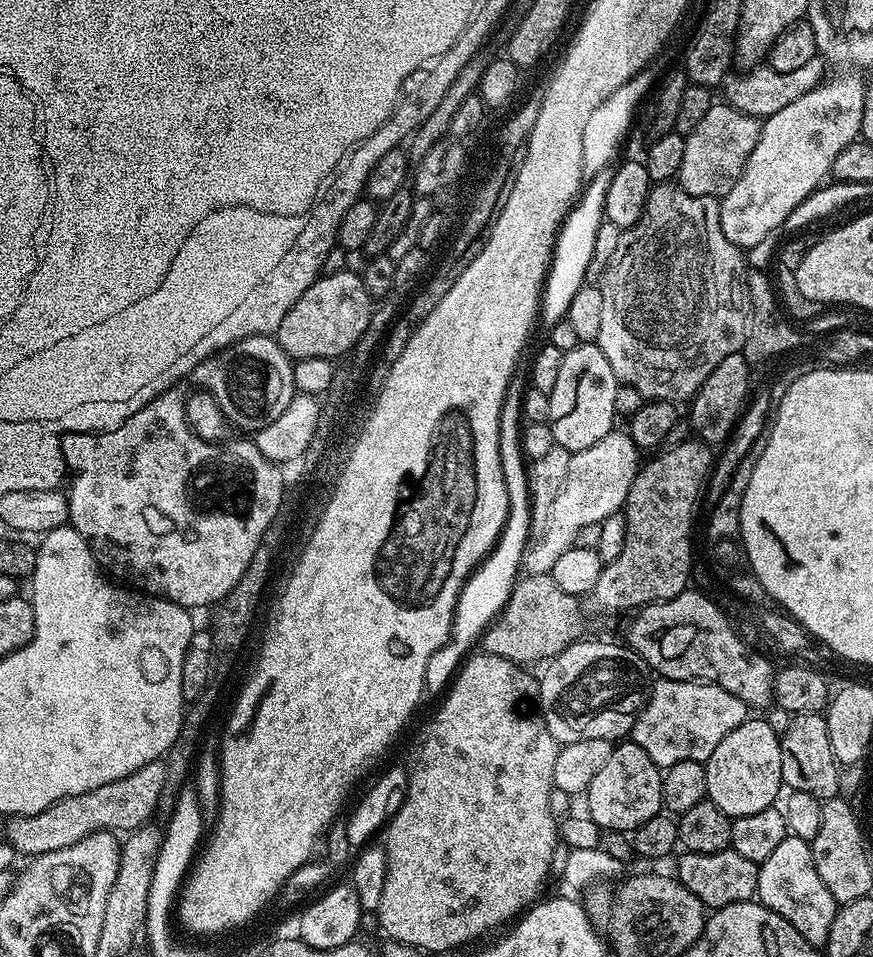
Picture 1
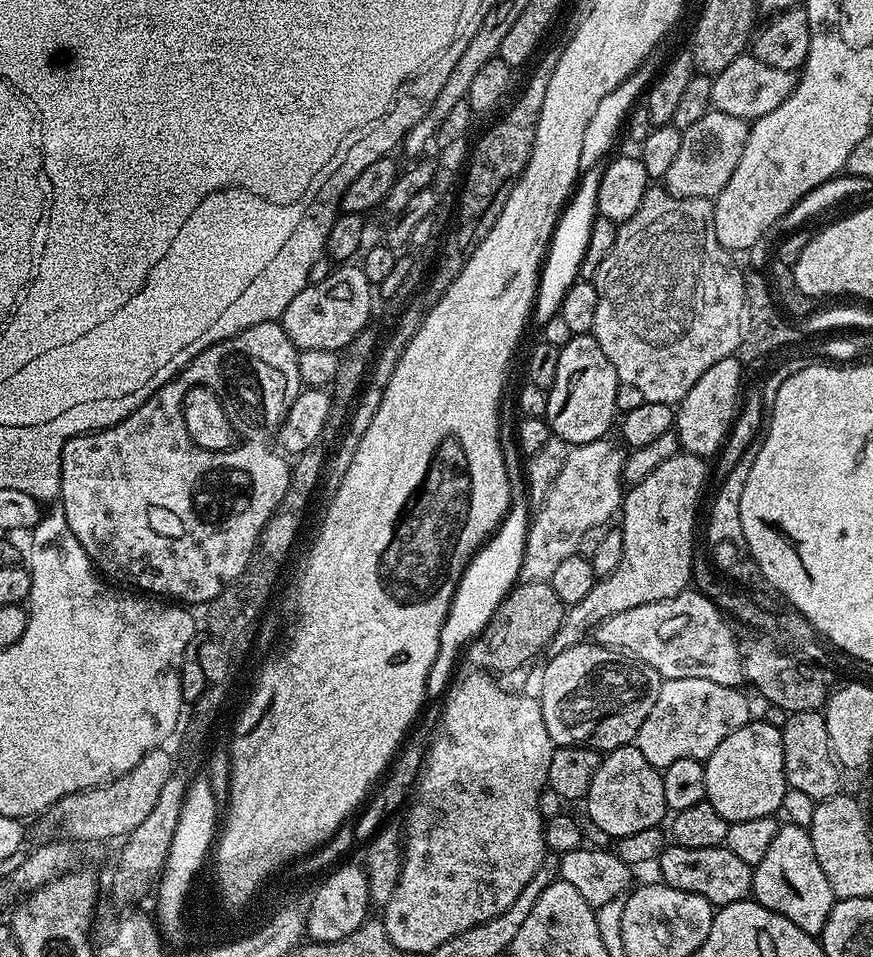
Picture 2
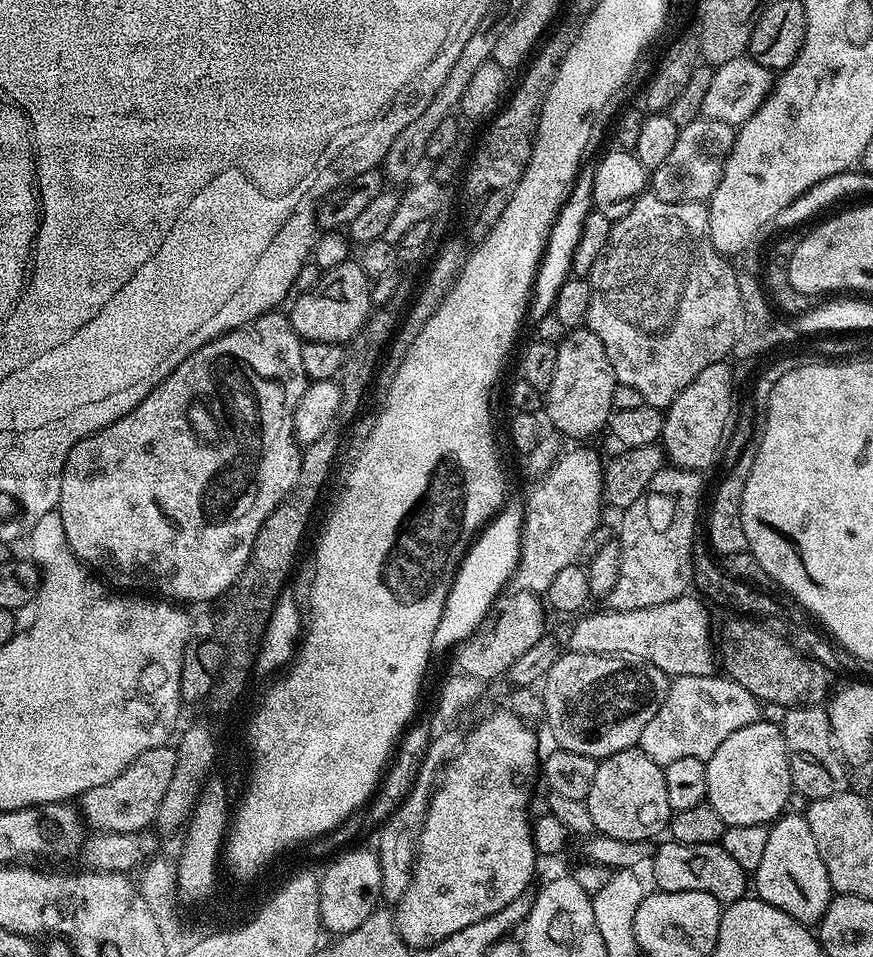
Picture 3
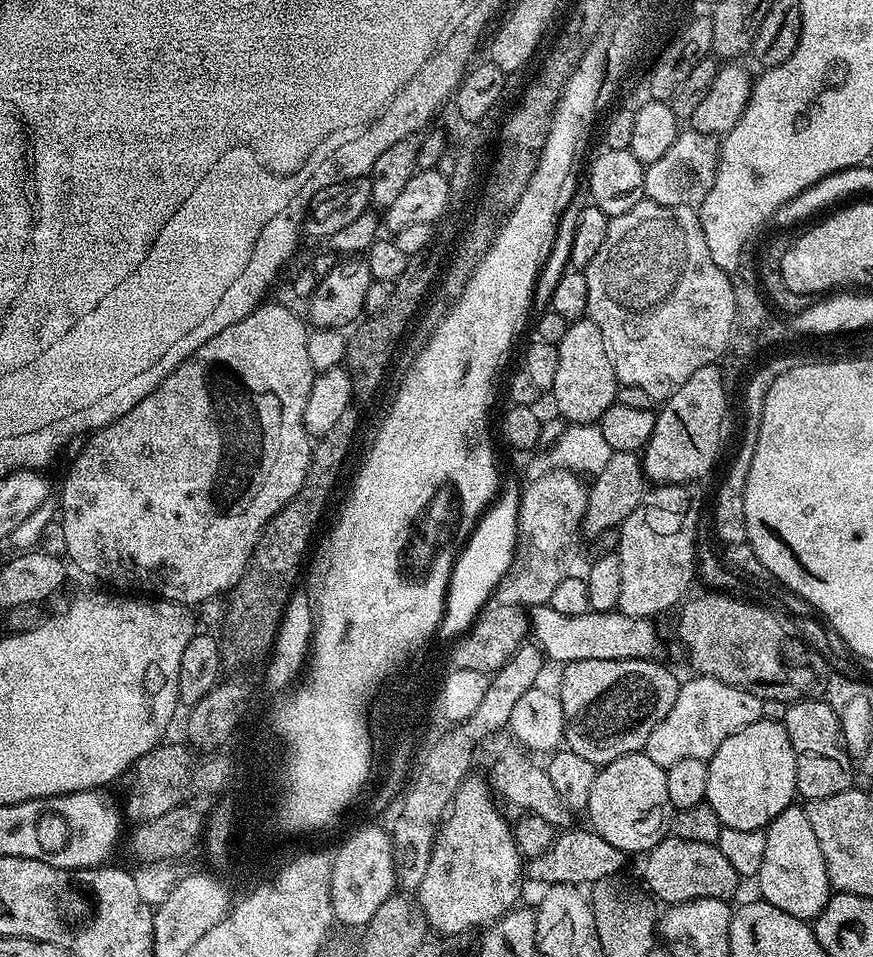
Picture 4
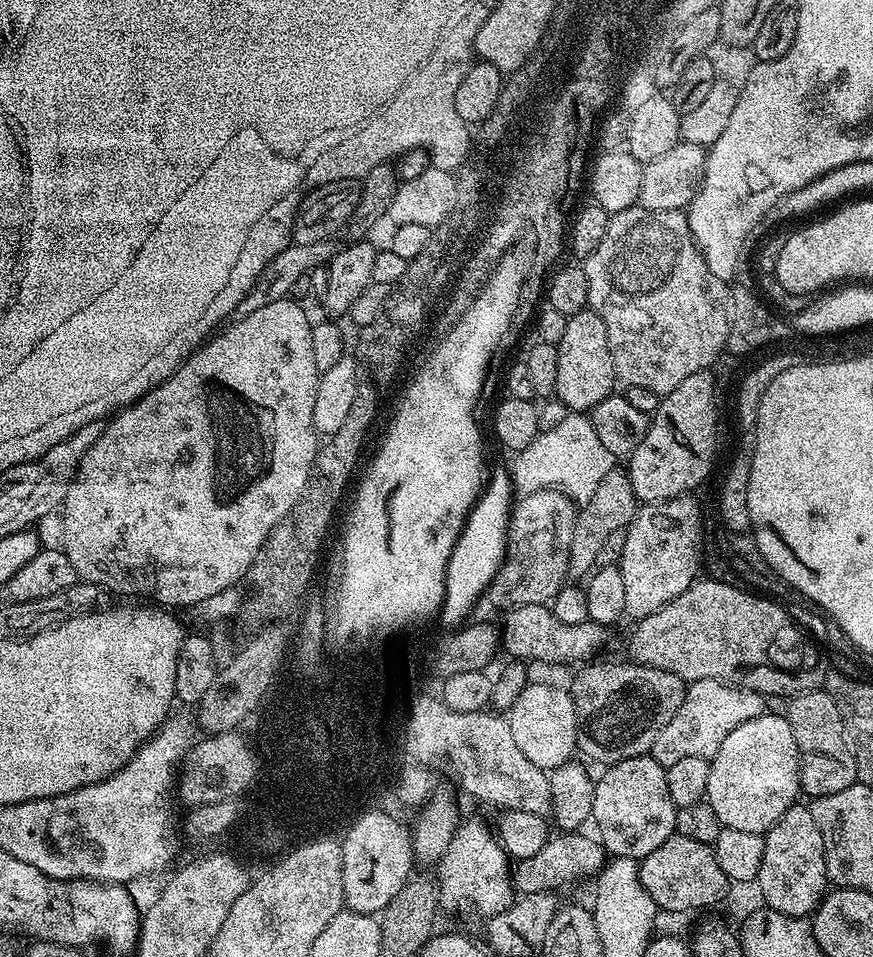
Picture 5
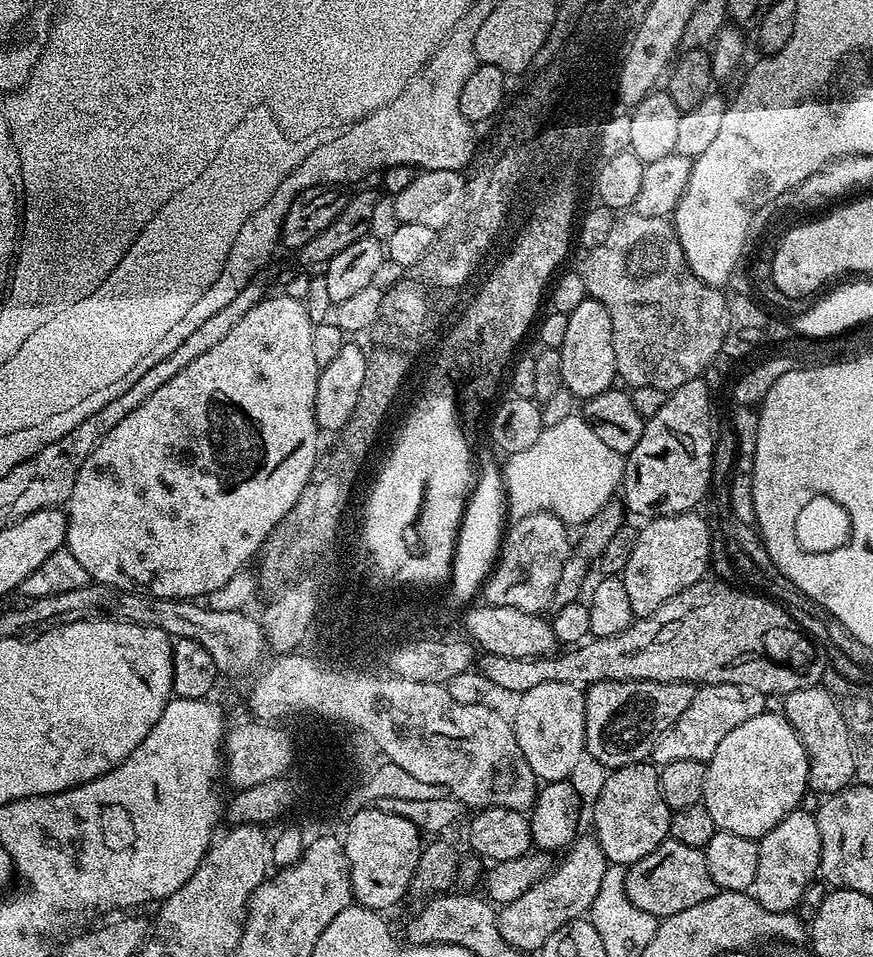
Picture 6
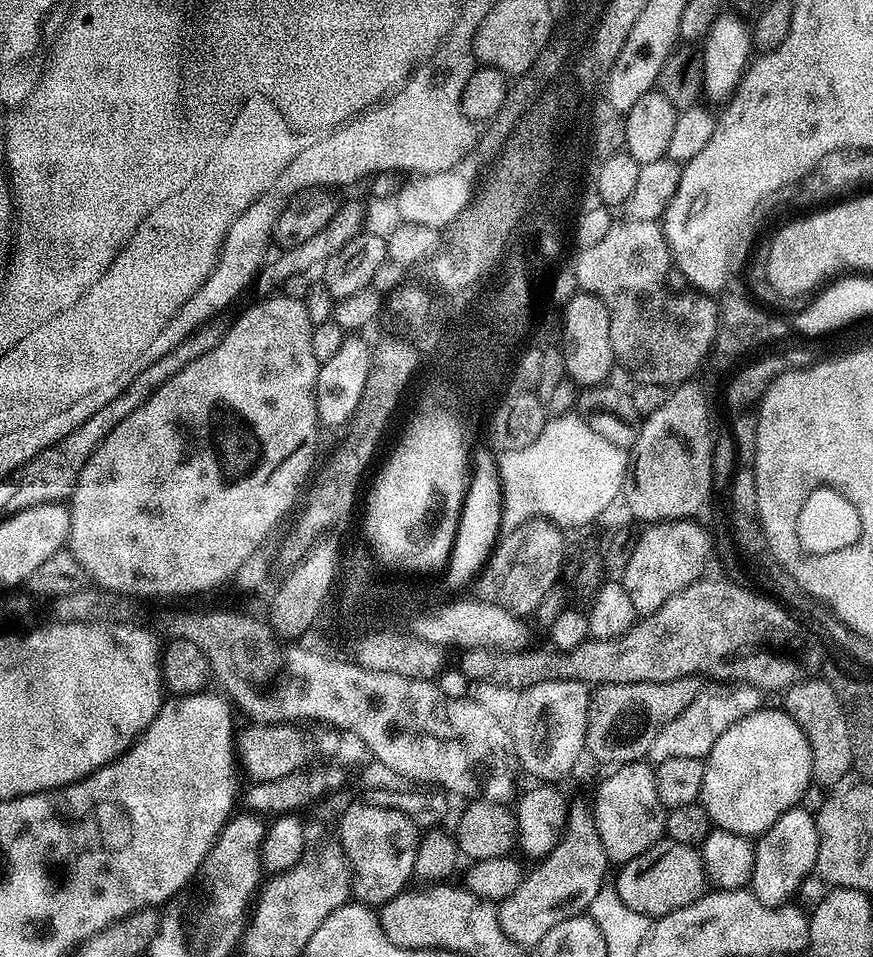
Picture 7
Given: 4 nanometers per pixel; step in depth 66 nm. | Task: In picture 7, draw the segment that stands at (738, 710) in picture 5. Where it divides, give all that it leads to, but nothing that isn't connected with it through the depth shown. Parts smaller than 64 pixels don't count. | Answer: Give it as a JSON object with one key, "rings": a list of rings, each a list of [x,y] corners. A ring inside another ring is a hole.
{"rings":[[[716,682],[711,686],[713,688],[701,687],[698,698],[694,698],[694,702],[690,702],[690,706],[686,706],[686,710],[682,710],[682,714],[678,714],[678,718],[667,724],[658,734],[658,738],[654,738],[647,754],[647,759],[653,765],[666,762],[670,758],[704,760],[714,742],[718,742],[718,738],[722,738],[722,734],[726,734],[726,730],[730,730],[734,722],[742,722],[742,718],[761,709],[761,689],[752,684]]]}

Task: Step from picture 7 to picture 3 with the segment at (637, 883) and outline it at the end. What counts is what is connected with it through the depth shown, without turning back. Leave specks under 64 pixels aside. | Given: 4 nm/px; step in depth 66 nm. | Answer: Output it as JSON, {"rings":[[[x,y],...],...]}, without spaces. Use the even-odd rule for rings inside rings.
{"rings":[[[665,839],[661,848],[657,847],[650,857],[652,864],[652,880],[662,892],[681,892],[682,890],[702,890],[702,894],[710,894],[720,900],[721,905],[733,904],[736,900],[745,899],[750,888],[749,877],[726,854],[723,843],[719,844],[680,844],[674,839]]]}

